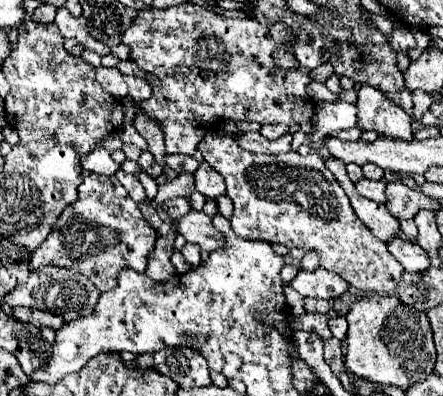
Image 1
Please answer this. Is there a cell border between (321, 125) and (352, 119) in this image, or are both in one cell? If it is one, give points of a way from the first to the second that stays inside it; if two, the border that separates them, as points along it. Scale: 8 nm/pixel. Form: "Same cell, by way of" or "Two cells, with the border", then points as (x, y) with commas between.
Same cell, by way of (336, 123)

